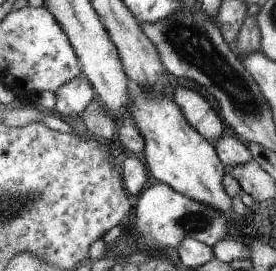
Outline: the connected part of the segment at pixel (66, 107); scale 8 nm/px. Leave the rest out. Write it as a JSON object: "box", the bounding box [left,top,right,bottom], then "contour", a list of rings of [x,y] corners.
{"box":[57,75,98,118],"contour":[[[81,75],[58,91],[57,113],[61,118],[82,116],[84,111],[98,98],[93,83]]]}

